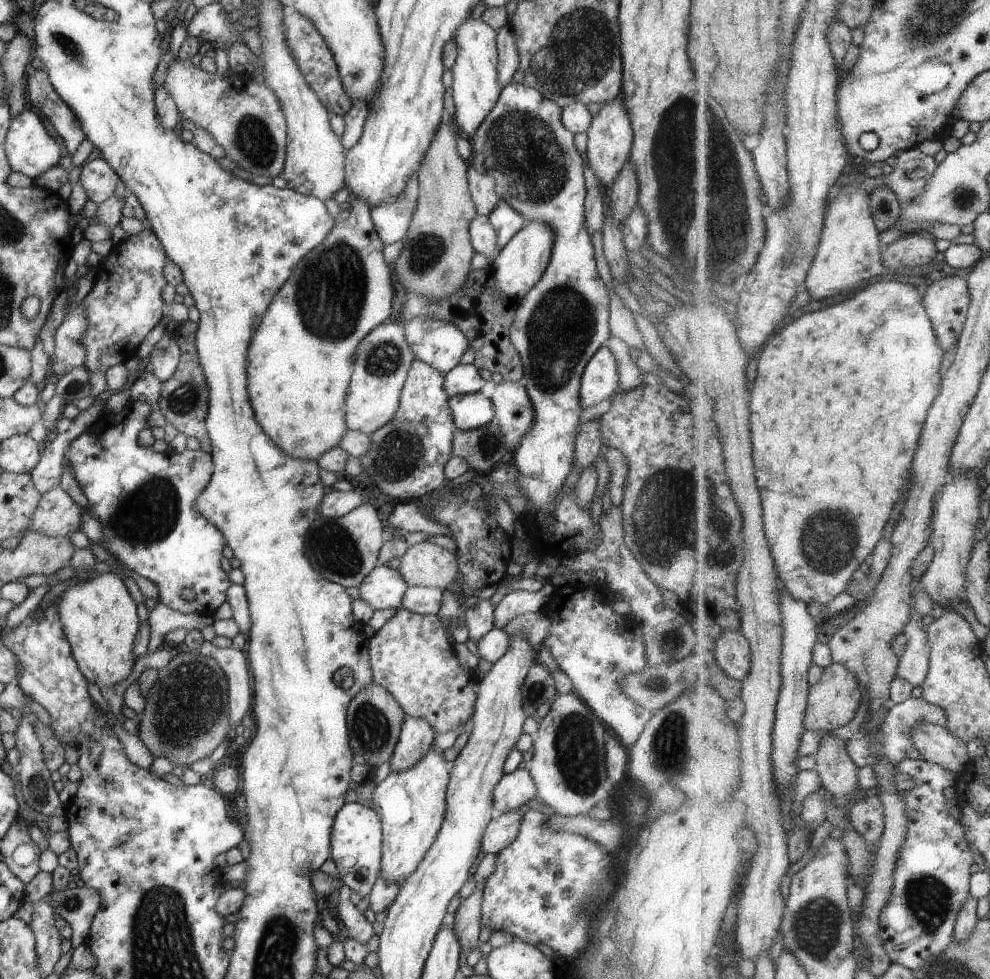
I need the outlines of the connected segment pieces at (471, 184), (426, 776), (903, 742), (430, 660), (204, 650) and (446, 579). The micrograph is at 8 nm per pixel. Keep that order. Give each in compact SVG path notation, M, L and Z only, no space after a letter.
M471 164L466 168L466 179L469 192L473 195L473 204L477 215L485 215L491 212L491 209L499 200L495 193L495 181L488 174L477 172Z
M433 746L413 765L402 771L391 771L372 790L371 809L379 817L382 826L379 877L391 880L398 887L416 869L431 846L445 812L448 771L446 760Z
M922 696L918 698L910 698L902 703L892 704L888 710L886 720L880 727L877 733L867 734L862 738L848 739L846 749L848 750L851 760L859 767L871 766L876 763L877 759L885 759L892 765L898 764L905 759L921 759L923 756L919 754L914 747L910 737L911 729L917 721L925 723L935 723L946 726L947 717L945 711L937 705L931 704Z
M403 607L387 620L381 628L367 638L367 652L372 672L372 682L394 696L405 715L419 717L440 734L459 728L474 711L477 683L471 672L463 671L453 652L451 638L447 637L444 624L435 615L419 616Z
M203 641L197 651L204 657L211 657L221 667L228 679L227 716L230 724L245 719L252 704L251 675L247 670L245 656L232 647L220 648L209 641Z
M426 541L407 547L398 560L397 570L409 587L415 585L444 590L456 576L454 554Z

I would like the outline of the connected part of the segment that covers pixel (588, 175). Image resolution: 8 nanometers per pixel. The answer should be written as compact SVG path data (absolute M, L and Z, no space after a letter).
M590 166L584 168L584 201L583 201L583 226L587 234L591 236L602 227L604 220L603 200L601 200L601 186Z

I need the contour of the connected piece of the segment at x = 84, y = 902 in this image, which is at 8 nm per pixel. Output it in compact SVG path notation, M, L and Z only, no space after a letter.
M79 884L64 890L51 890L49 894L49 900L44 902L49 903L72 930L71 948L86 944L92 918L99 910L99 893L85 884Z

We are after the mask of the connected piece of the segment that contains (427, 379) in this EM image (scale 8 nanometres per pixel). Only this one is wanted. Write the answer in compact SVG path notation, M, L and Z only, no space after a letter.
M413 359L400 390L395 414L369 435L369 448L359 457L362 471L371 478L379 492L394 501L417 502L420 496L437 490L445 482L443 469L451 457L455 426L443 381L444 373L440 370Z

